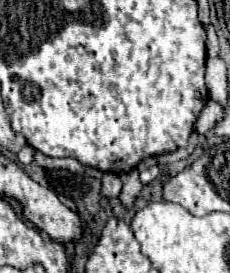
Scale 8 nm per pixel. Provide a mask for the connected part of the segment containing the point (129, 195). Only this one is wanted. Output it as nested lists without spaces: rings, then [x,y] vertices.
[[[131,170],[131,172],[121,174],[121,182],[123,182],[123,190],[121,190],[119,200],[121,200],[121,204],[123,204],[125,208],[133,208],[135,200],[139,198],[139,194],[141,194],[141,190],[143,190],[143,184],[139,182],[137,170]]]

